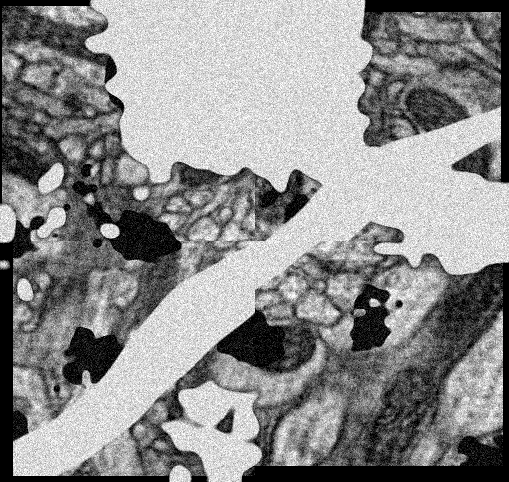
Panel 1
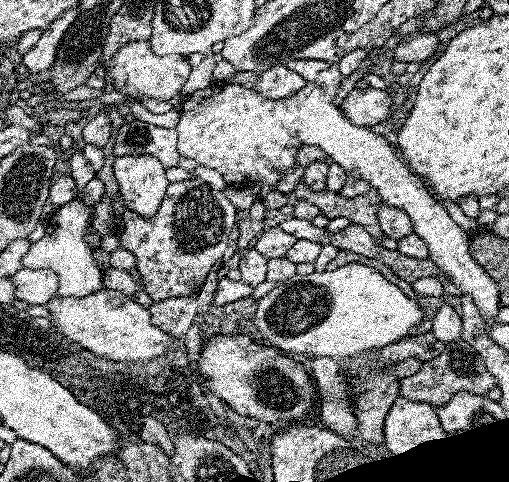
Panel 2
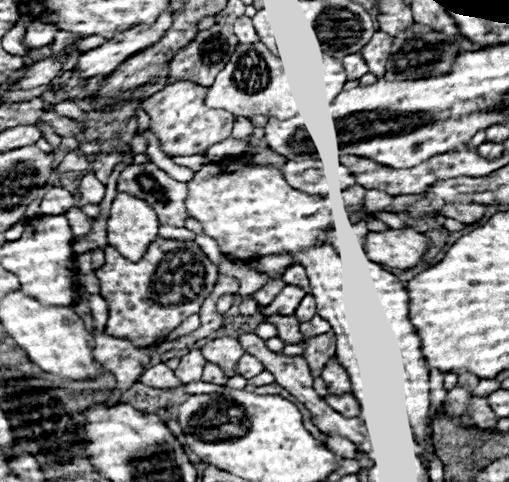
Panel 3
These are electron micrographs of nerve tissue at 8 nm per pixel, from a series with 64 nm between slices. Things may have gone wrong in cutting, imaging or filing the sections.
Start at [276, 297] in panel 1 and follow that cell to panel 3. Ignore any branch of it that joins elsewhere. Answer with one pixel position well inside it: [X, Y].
[247, 366]

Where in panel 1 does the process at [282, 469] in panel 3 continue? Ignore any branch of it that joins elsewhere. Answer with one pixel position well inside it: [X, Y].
[242, 375]

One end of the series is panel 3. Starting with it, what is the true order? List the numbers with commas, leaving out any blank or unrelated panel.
3, 2, 1

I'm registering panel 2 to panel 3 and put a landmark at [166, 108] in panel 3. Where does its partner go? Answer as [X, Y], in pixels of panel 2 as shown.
[123, 70]

